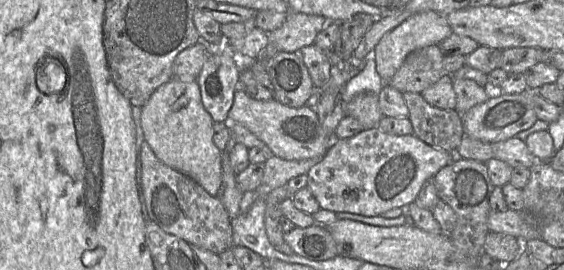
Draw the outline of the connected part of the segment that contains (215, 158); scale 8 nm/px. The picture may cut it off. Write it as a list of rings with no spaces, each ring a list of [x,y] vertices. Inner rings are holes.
[[[171,79],[153,92],[141,110],[144,139],[157,158],[192,178],[210,195],[217,196],[222,179],[222,152],[212,140],[213,123],[202,104],[196,80]]]

